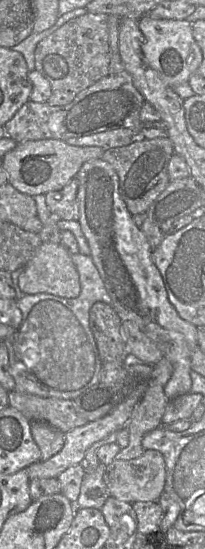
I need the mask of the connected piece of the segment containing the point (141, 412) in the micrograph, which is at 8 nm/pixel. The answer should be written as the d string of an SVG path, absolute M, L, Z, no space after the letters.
M162 358L154 366L148 387L135 406L126 425L129 431L129 444L121 449L115 460L130 460L143 455L143 437L162 424L168 398L164 387L173 374L173 366L169 360Z

